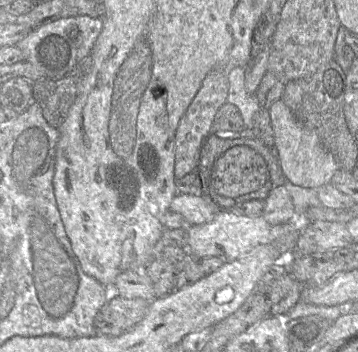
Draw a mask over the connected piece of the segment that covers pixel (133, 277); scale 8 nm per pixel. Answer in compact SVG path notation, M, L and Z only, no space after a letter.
M129 269L120 273L111 291L125 298L142 298L147 301L156 298L153 283L144 270Z

